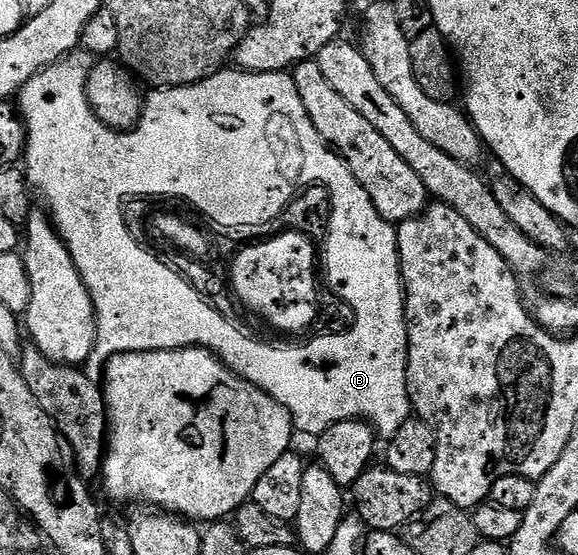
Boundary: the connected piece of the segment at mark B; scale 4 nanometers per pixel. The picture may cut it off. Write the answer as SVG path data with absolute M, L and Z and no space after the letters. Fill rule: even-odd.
M66 56L60 62L53 62L46 70L39 71L22 88L19 101L19 113L25 123L25 152L23 169L29 185L34 191L41 193L46 202L47 213L52 219L54 229L74 260L75 268L82 277L83 284L89 290L94 304L97 321L97 335L93 350L83 369L92 382L100 383L107 363L117 354L127 352L151 352L152 350L182 350L188 346L202 346L217 355L227 368L231 368L243 380L255 384L263 392L271 395L293 418L293 425L305 434L319 436L327 428L352 418L364 420L373 427L382 439L388 440L403 428L403 424L411 416L409 393L407 392L407 356L409 355L409 337L405 323L405 284L401 280L401 257L397 247L397 226L389 222L371 204L371 196L355 180L349 165L337 155L319 136L315 124L311 124L311 116L307 116L307 108L299 98L299 88L295 88L295 80L289 72L251 72L236 68L222 68L210 78L196 82L190 86L167 86L150 89L144 95L144 106L141 118L130 130L113 130L103 122L92 110L88 102L87 84L91 66L90 59L85 56ZM285 236L337 236L337 264L331 264L333 284L337 290L355 304L359 310L359 322L351 336L341 336L333 340L311 342L303 350L277 352L265 346L259 346L251 340L245 340L237 330L233 330L225 322L225 266L237 258L237 254L253 248L261 248L277 242Z

